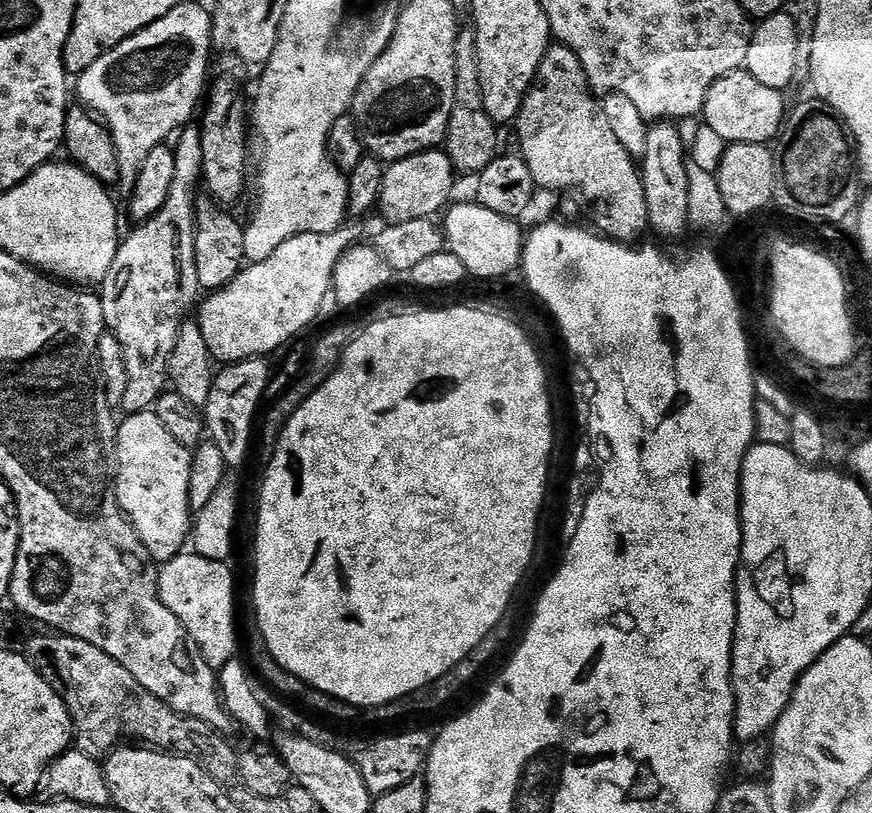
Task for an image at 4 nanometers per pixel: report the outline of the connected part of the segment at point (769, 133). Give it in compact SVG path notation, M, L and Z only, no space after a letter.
M747 70L731 72L718 78L718 82L710 86L710 94L706 94L702 120L727 145L738 142L771 145L779 137L786 119L784 95L781 89L770 86L766 80L754 78L754 74Z

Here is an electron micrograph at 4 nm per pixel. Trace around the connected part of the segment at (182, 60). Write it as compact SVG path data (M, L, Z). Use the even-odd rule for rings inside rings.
M186 2L102 54L75 81L79 103L99 118L112 136L118 156L119 187L131 190L146 154L165 143L171 132L179 133L191 121L188 119L197 115L210 80L208 55L213 52L212 12Z

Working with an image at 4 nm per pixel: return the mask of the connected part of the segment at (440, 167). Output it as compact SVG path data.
M443 150L415 152L404 160L389 163L384 169L378 212L385 216L383 219L389 224L410 222L414 218L435 217L443 213L449 203L448 195L452 192L452 176L454 177L452 163L447 152Z

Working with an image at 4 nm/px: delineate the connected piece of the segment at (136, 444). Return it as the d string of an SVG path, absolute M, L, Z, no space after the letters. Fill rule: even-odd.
M155 411L134 412L123 417L116 429L116 462L120 511L132 521L134 530L157 562L167 562L185 551L193 534L194 513L190 506L192 452L171 436Z

